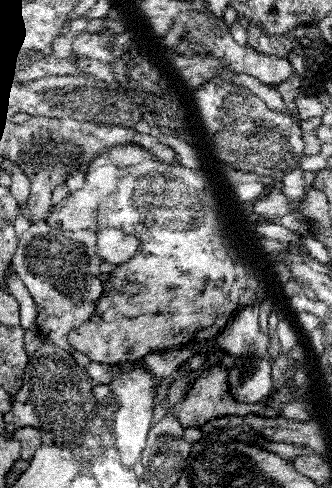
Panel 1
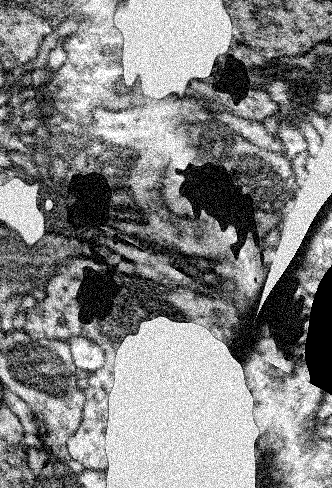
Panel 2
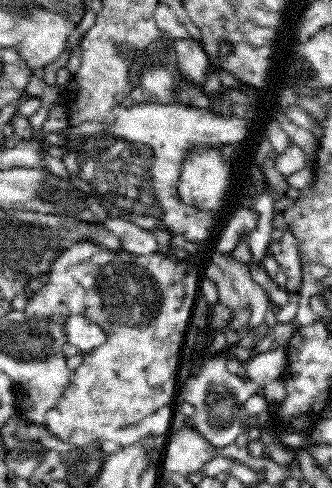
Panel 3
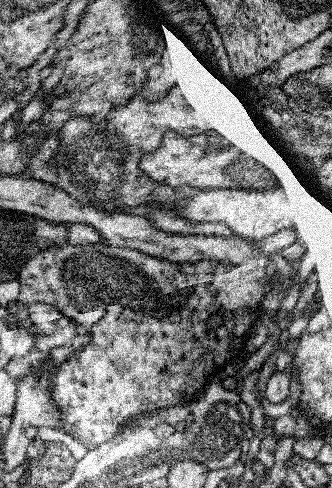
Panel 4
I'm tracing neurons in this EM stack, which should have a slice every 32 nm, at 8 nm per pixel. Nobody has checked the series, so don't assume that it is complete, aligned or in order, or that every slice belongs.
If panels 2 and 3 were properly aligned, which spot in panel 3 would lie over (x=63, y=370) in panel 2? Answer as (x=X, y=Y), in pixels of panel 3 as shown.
(x=55, y=347)

